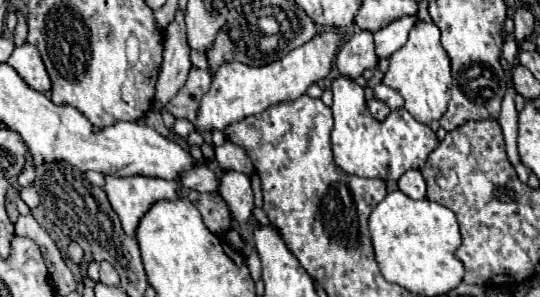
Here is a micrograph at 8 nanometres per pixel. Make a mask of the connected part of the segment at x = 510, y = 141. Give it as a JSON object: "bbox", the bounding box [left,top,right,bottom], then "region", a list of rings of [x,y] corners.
{"bbox":[500,87,520,165],"region":[[[510,87],[504,95],[504,101],[502,101],[502,113],[500,113],[500,127],[504,131],[504,139],[506,139],[506,153],[508,153],[508,159],[512,165],[516,165],[520,161],[520,155],[518,155],[518,149],[516,149],[516,117],[518,117],[518,111],[514,107],[514,89]]]}

